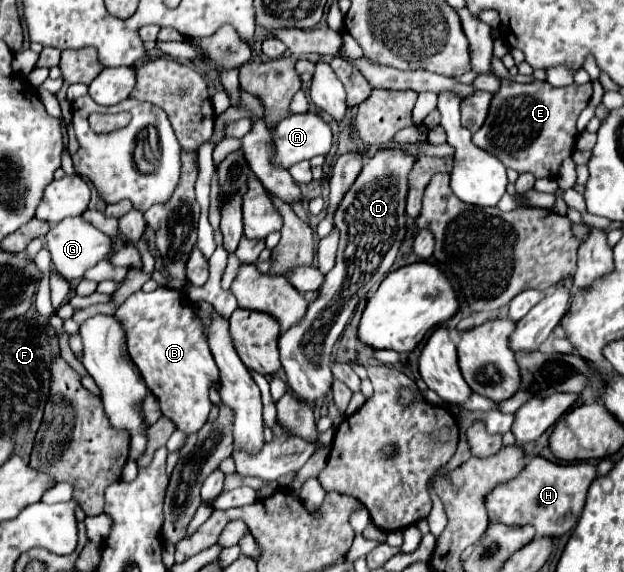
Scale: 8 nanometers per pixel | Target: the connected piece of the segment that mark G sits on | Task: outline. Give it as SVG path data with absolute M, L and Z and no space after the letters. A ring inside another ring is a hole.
M74 217L74 219L64 219L58 225L54 225L48 235L46 235L46 247L50 251L52 263L56 267L56 271L68 279L82 279L82 275L86 273L86 269L94 267L98 261L102 261L104 257L110 255L112 249L112 239L108 235L104 235L102 231L98 231L96 227L92 227L90 223L86 223L82 217Z

